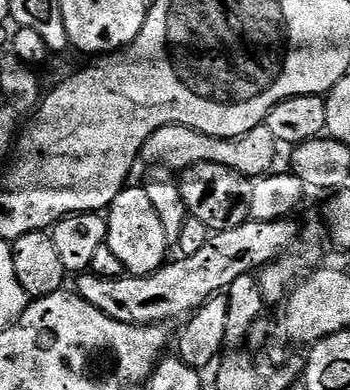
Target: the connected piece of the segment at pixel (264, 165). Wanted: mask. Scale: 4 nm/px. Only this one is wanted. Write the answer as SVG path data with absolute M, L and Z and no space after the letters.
M167 125L163 129L155 129L151 137L143 145L140 158L149 162L153 167L165 167L168 171L180 173L188 167L200 163L211 165L227 165L227 169L235 169L240 175L264 177L274 170L273 162L277 159L279 144L277 139L263 125L251 129L251 133L240 135L234 139L216 139L210 135L199 133L183 125Z

